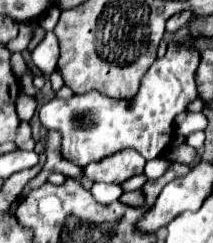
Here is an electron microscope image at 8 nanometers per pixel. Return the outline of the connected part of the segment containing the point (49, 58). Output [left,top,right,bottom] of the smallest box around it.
[33,31,59,75]

